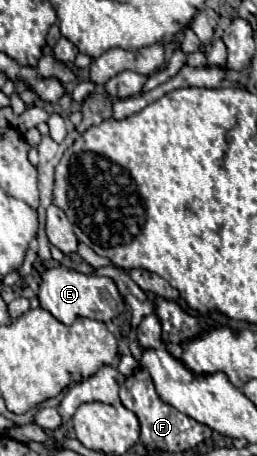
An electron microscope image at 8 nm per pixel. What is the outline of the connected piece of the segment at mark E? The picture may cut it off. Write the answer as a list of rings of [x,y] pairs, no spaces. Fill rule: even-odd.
[[[52,267],[52,269],[44,271],[40,289],[38,289],[38,301],[40,301],[42,309],[50,311],[64,325],[72,325],[76,321],[76,317],[80,317],[80,315],[106,323],[106,321],[112,321],[116,315],[120,315],[124,309],[124,299],[118,293],[112,279],[78,273],[78,271],[66,269],[66,267]]]

